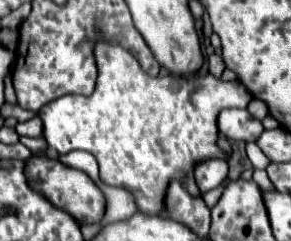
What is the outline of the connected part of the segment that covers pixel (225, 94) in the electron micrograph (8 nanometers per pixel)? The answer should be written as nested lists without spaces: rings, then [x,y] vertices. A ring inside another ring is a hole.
[[[105,39],[95,43],[97,59],[97,85],[93,95],[63,95],[57,101],[51,101],[39,111],[43,121],[43,137],[51,149],[59,155],[65,155],[75,149],[89,151],[99,161],[101,181],[113,187],[123,187],[133,193],[137,207],[143,213],[163,211],[163,195],[171,177],[181,179],[185,189],[191,195],[199,195],[199,189],[193,179],[193,165],[211,157],[223,157],[221,149],[215,145],[217,133],[217,115],[225,107],[247,107],[253,99],[247,87],[239,81],[223,81],[211,73],[207,75],[147,75],[137,59],[121,45],[111,45]]]

